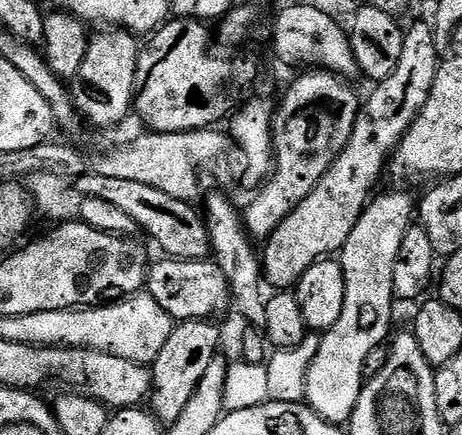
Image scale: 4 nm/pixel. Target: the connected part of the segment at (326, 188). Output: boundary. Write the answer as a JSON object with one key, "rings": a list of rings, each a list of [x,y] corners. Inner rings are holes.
{"rings":[[[413,24],[407,28],[399,66],[395,66],[392,74],[374,87],[377,89],[366,100],[364,97],[347,146],[337,155],[327,174],[319,178],[319,186],[315,186],[315,190],[311,190],[311,194],[307,194],[307,198],[291,210],[291,214],[287,214],[287,218],[283,218],[279,227],[264,241],[263,280],[268,287],[270,284],[270,289],[292,289],[316,260],[340,253],[347,238],[351,238],[355,222],[359,222],[363,210],[378,191],[381,175],[384,172],[386,175],[394,150],[409,127],[417,121],[431,94],[439,67],[437,55],[437,33],[430,25],[428,28],[425,24]]]}

